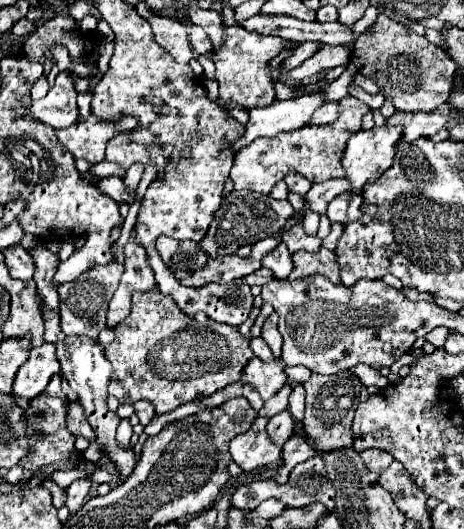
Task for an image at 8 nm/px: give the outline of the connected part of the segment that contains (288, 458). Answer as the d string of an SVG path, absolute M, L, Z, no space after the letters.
M297 431L285 445L283 445L283 455L281 455L281 465L273 475L275 483L285 483L289 481L289 473L293 471L295 465L311 459L317 451L311 449L307 437L303 431Z

